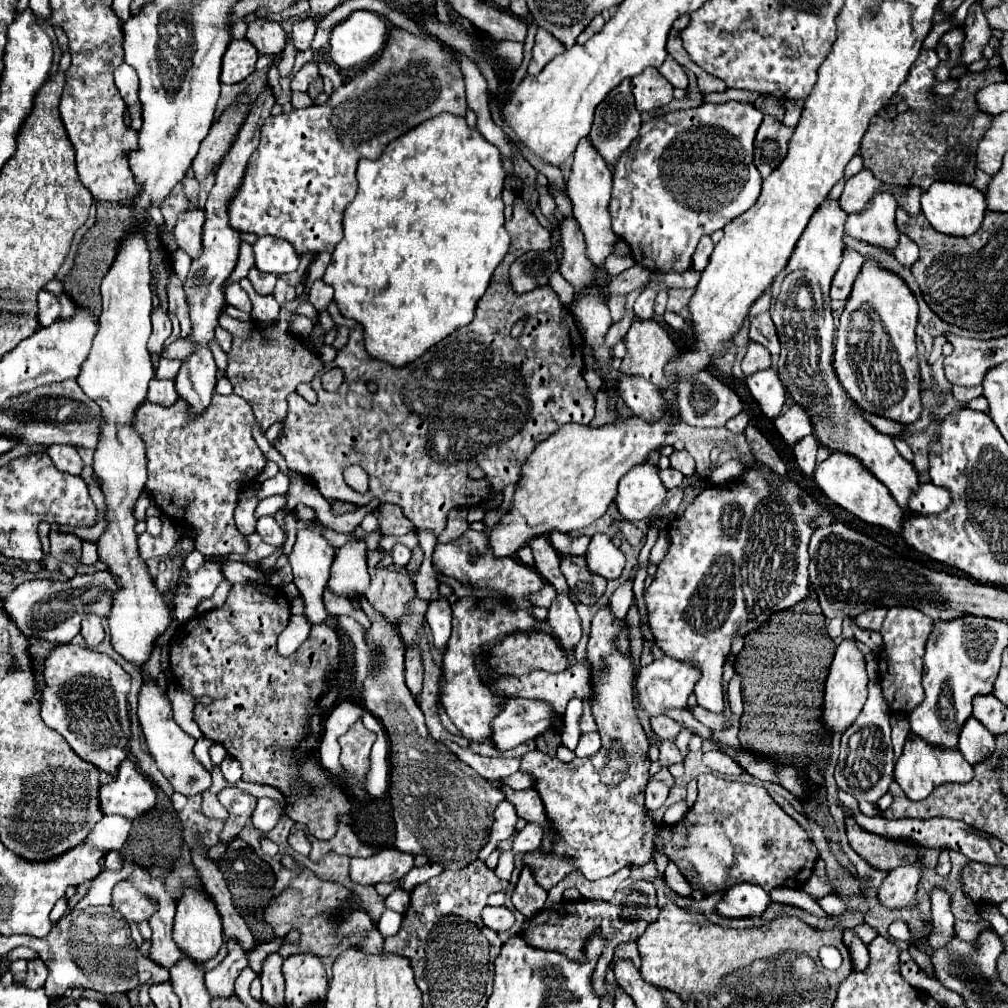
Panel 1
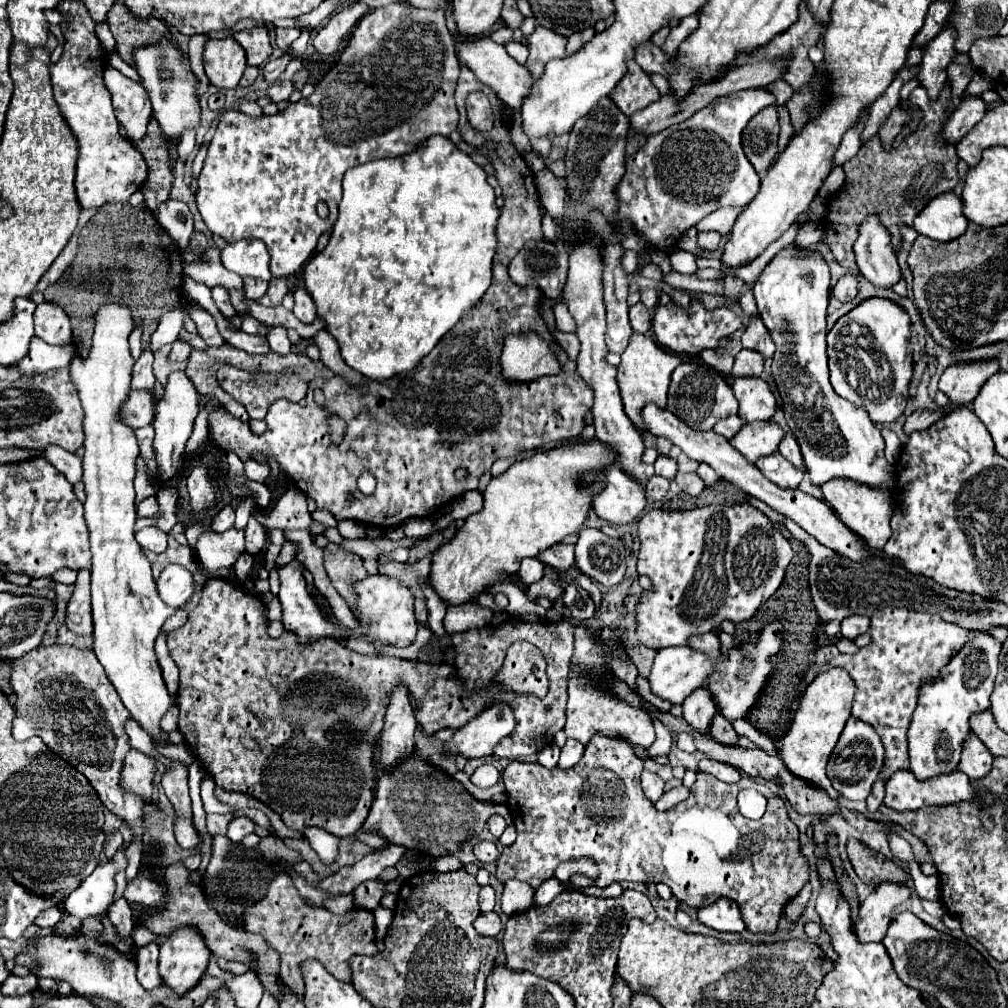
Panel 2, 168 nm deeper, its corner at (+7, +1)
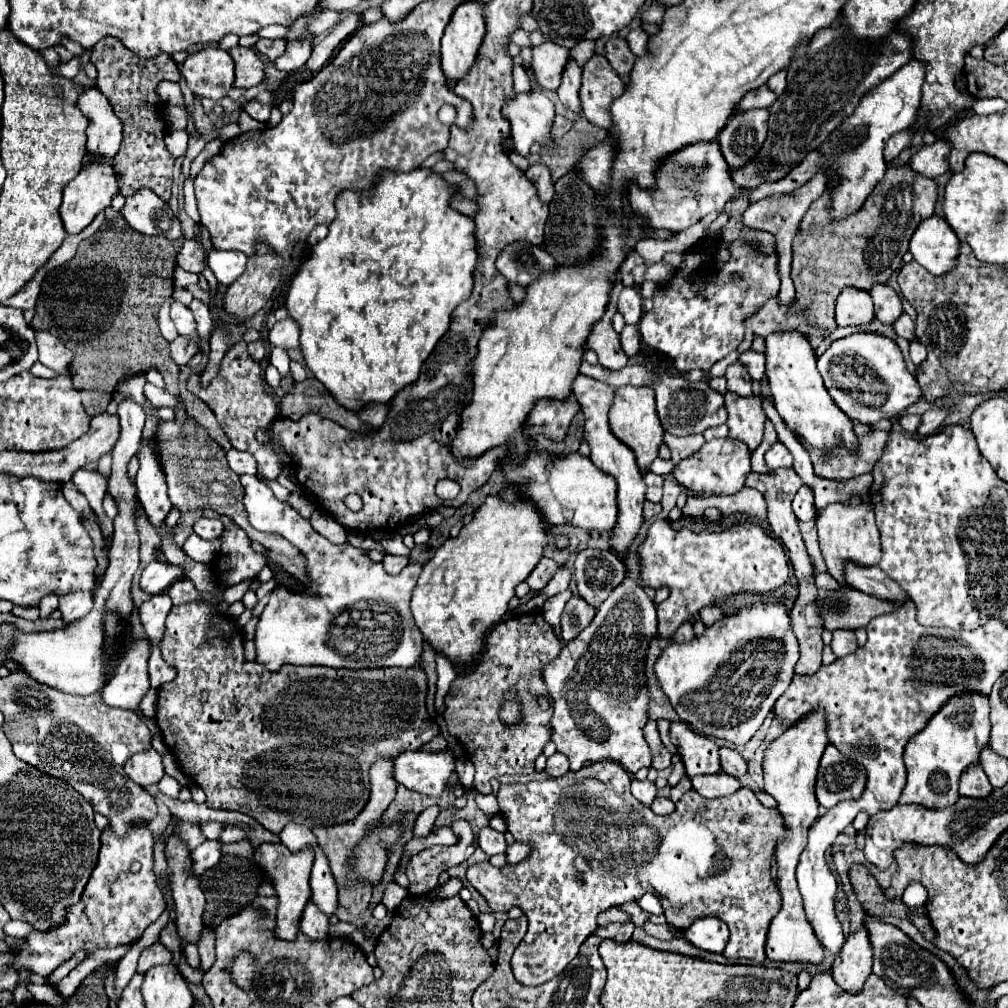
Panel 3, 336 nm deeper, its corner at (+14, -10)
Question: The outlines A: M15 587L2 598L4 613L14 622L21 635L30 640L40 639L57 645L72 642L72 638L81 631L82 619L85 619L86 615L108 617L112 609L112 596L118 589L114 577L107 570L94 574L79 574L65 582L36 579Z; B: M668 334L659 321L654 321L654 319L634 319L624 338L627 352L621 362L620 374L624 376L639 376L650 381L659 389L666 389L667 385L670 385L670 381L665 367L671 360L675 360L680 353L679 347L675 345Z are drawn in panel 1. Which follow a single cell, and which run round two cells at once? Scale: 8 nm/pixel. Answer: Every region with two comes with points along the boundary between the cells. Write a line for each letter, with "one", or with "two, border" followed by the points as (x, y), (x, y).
A: one
B: one

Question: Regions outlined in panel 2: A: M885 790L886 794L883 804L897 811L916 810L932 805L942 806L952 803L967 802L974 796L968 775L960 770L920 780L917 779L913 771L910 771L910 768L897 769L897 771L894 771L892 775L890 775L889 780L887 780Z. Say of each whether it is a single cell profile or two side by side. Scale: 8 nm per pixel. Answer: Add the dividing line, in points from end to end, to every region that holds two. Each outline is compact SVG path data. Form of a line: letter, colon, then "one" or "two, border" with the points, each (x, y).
A: one

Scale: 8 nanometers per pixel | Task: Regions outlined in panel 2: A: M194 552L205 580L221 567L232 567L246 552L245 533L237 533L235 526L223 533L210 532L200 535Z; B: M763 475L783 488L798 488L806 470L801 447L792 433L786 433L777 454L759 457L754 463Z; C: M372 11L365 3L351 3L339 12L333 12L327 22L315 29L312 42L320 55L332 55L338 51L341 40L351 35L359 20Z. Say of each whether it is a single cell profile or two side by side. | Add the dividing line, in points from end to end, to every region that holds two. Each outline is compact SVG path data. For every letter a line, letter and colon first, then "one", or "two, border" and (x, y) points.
A: one
B: two, border (776, 454), (783, 456), (796, 466), (804, 468)
C: one

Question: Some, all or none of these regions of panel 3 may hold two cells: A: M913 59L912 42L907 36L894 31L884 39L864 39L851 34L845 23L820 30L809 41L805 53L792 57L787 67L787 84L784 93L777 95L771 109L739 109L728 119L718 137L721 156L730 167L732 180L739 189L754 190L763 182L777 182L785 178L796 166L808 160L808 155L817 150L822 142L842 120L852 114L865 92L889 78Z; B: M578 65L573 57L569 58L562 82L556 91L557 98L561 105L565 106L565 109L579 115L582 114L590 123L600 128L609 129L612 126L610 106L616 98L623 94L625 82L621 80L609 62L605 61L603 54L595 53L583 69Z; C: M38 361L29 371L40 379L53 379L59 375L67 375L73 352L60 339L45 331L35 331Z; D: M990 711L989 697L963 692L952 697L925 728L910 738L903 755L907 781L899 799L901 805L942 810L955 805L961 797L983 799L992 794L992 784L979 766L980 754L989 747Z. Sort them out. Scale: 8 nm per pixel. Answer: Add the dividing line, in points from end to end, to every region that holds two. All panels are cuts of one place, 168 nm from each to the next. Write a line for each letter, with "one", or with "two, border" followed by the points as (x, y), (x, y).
A: two, border (770, 110), (768, 112), (766, 134), (759, 150), (743, 165), (730, 167)
B: two, border (582, 69), (578, 91), (581, 113)
C: two, border (37, 361), (54, 369), (59, 374)
D: two, border (978, 765), (972, 765), (960, 776), (958, 792), (961, 796)

